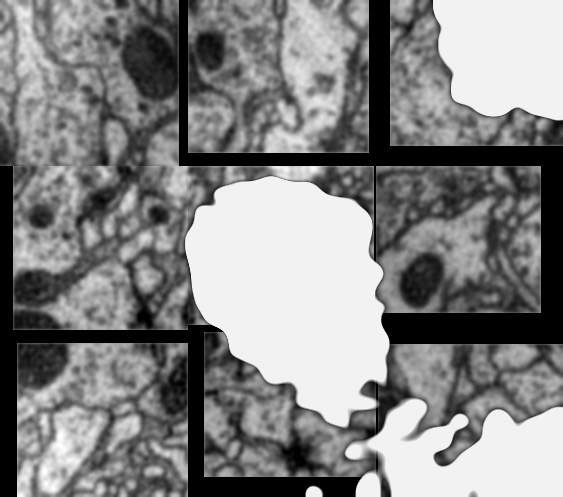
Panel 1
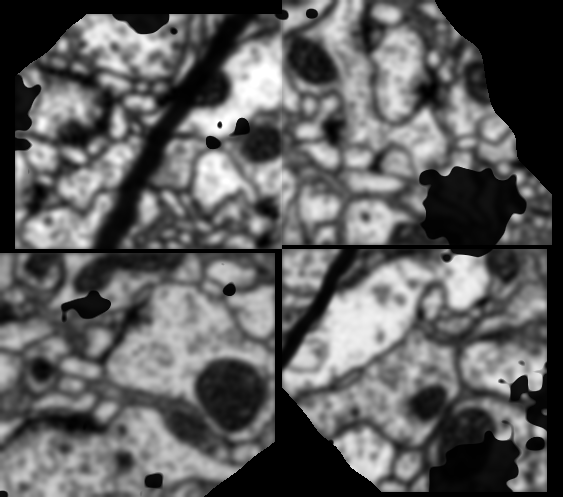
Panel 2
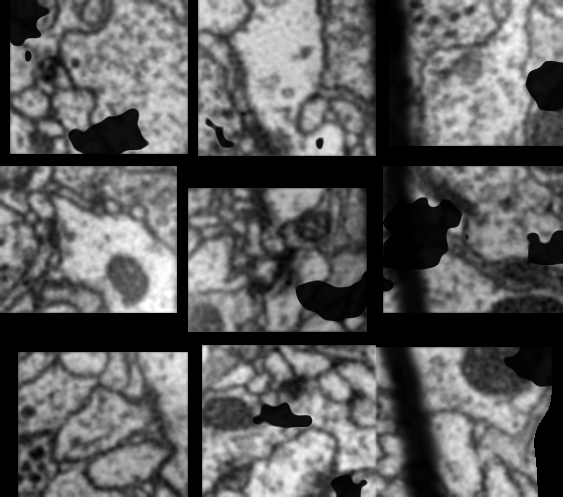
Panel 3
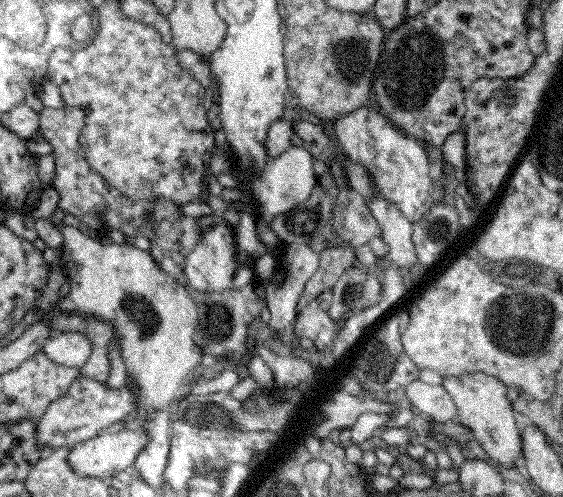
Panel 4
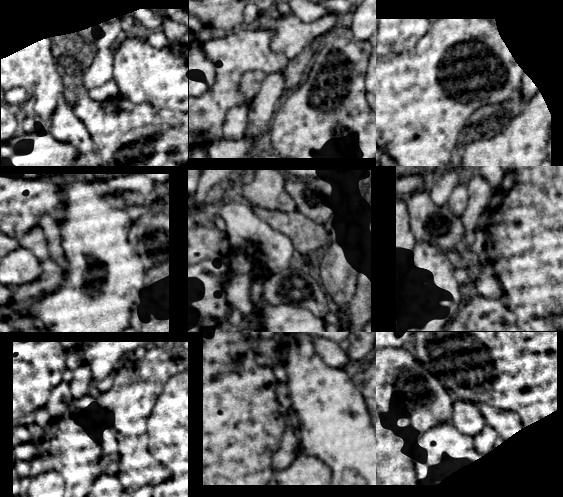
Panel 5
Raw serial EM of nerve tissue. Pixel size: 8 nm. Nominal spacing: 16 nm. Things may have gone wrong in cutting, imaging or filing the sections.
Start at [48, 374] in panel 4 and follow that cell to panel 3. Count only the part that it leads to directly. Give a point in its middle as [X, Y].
[42, 406]

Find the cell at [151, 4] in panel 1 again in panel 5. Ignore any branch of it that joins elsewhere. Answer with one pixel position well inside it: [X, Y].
[505, 422]

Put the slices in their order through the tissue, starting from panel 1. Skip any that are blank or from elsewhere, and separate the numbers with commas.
1, 2, 3, 4, 5

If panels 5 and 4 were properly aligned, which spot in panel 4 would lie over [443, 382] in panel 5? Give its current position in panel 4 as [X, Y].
[384, 52]

